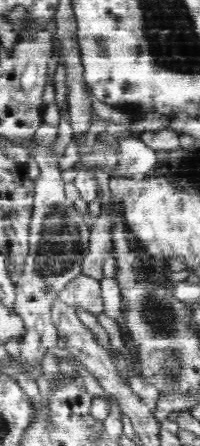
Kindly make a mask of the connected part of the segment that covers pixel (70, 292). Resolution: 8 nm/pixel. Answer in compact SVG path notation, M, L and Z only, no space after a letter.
M80 275L70 281L66 288L57 294L57 301L74 309L83 309L94 316L104 313L100 281L89 276Z

